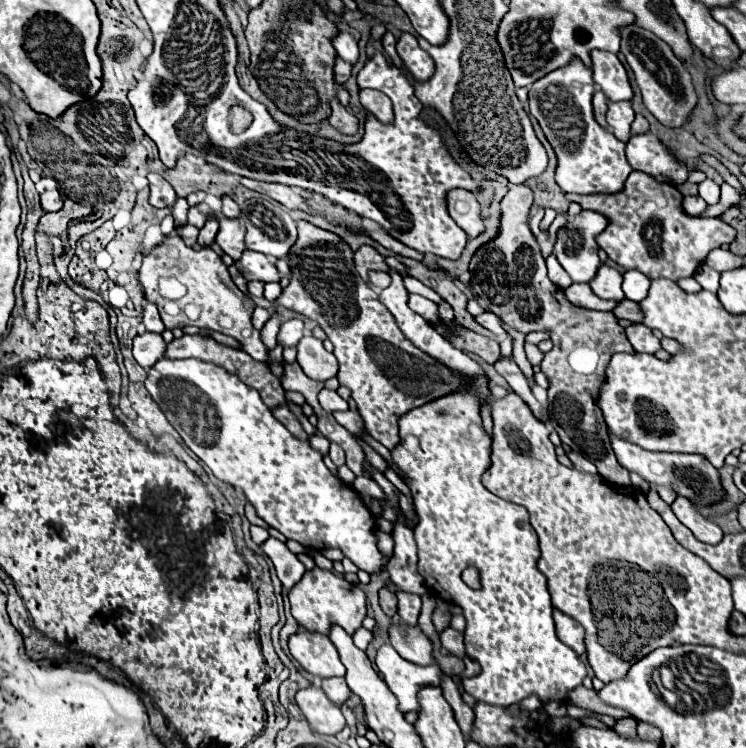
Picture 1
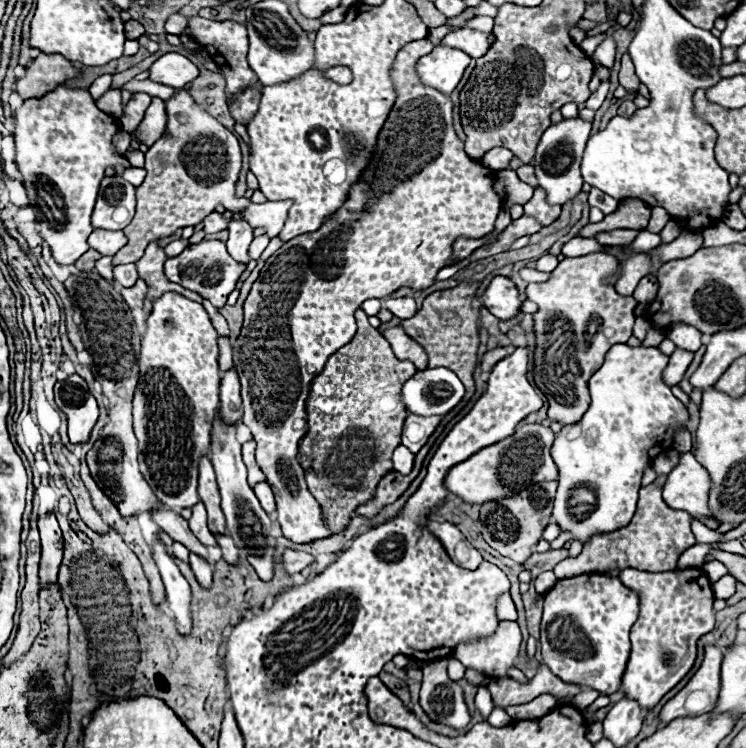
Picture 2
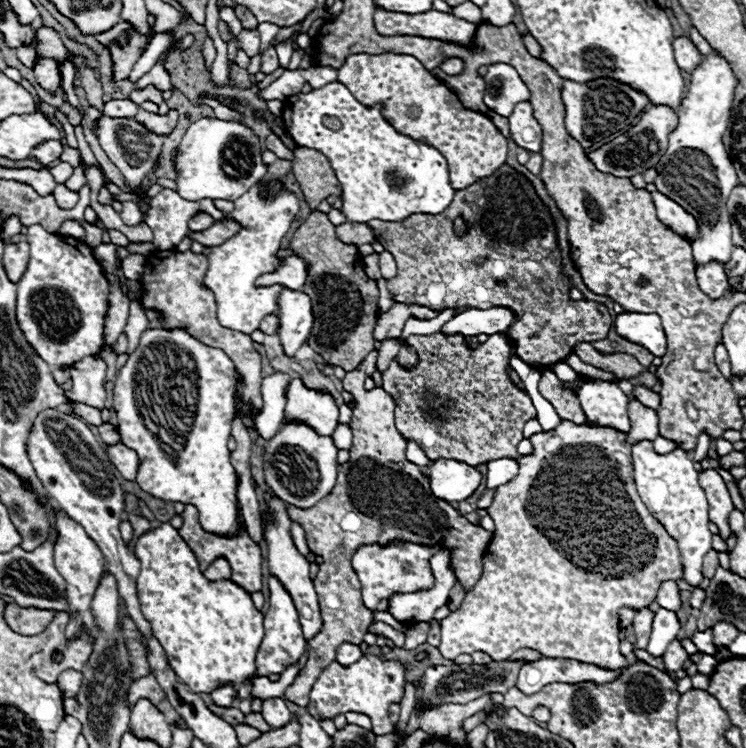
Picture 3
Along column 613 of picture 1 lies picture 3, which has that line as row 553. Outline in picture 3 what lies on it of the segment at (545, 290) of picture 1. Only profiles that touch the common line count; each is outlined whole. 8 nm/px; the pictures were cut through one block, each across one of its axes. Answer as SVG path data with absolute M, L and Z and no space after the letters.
M358 370L356 372L348 372L346 378L342 380L344 382L342 384L344 390L348 390L354 396L354 400L356 400L356 408L354 408L352 420L348 422L348 426L350 426L350 430L354 434L354 442L352 442L352 448L350 448L350 460L338 468L336 488L324 500L316 502L312 508L288 506L288 516L290 516L292 522L298 522L304 528L306 542L308 542L308 548L312 550L312 554L324 558L324 562L320 564L318 576L314 580L316 594L320 598L322 628L308 642L310 654L308 654L306 668L296 676L294 684L284 692L284 698L294 702L294 704L298 704L298 706L306 706L308 704L308 694L310 694L312 684L316 682L320 672L330 662L336 660L338 646L344 644L344 642L360 646L362 640L364 640L364 634L368 632L368 626L374 622L372 620L372 612L362 606L360 580L358 580L358 576L356 576L356 572L352 568L352 556L354 556L354 552L360 546L366 546L366 544L390 546L394 540L404 540L404 542L414 542L414 544L424 544L424 546L438 544L440 548L448 548L450 550L450 566L454 570L454 576L460 582L460 586L468 592L482 574L482 554L486 552L486 548L488 548L488 544L492 540L492 532L486 532L484 528L480 528L476 524L470 524L446 500L440 500L440 498L432 496L428 478L422 476L422 472L420 472L420 468L416 464L406 460L404 446L406 446L408 440L402 438L402 434L394 426L394 400L392 400L392 396L386 394L381 387L364 390L364 384L352 384L350 380L354 380L354 378L350 378L350 376L354 376L354 374L358 376Z

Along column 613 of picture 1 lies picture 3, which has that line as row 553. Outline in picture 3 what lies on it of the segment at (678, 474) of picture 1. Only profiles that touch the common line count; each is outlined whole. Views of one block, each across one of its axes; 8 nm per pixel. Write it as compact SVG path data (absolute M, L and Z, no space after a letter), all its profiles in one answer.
M442 550L430 558L430 570L434 576L434 586L430 590L420 592L406 592L406 594L392 594L388 598L388 612L402 624L416 624L416 622L430 622L434 612L448 604L450 590L456 584L452 570L448 568L450 552Z

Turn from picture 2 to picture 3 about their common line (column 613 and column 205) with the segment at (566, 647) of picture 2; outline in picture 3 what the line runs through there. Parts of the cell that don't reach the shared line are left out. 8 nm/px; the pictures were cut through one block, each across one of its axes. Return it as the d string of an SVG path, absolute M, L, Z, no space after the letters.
M168 522L160 524L154 530L142 534L134 544L134 554L140 560L140 574L136 578L136 594L140 602L142 616L152 626L152 636L160 642L162 650L166 652L166 660L174 674L184 680L192 692L206 692L210 694L216 686L224 684L242 684L248 678L256 676L256 652L262 642L262 612L258 612L252 604L250 594L230 580L212 582L204 578L198 570L196 556L188 548L188 544L180 538L178 530Z

